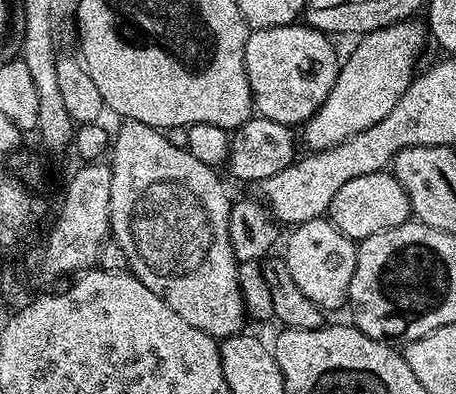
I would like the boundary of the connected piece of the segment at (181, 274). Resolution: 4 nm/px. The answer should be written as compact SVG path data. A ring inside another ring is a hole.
M124 120L122 124L123 126L119 130L114 130L113 144L109 150L109 166L112 175L112 193L109 199L109 207L111 208L110 236L121 247L121 251L125 251L127 269L137 280L145 283L145 287L149 287L149 291L153 291L153 295L157 295L169 307L173 307L173 311L177 311L177 315L181 315L181 319L185 319L185 323L189 323L189 327L197 327L197 331L205 331L216 339L244 332L245 310L239 286L239 262L233 255L233 247L229 239L229 215L233 201L232 198L227 198L227 189L223 186L222 179L215 174L218 172L212 166L201 163L201 159L193 159L191 152L182 144L169 143L166 132L140 121Z

